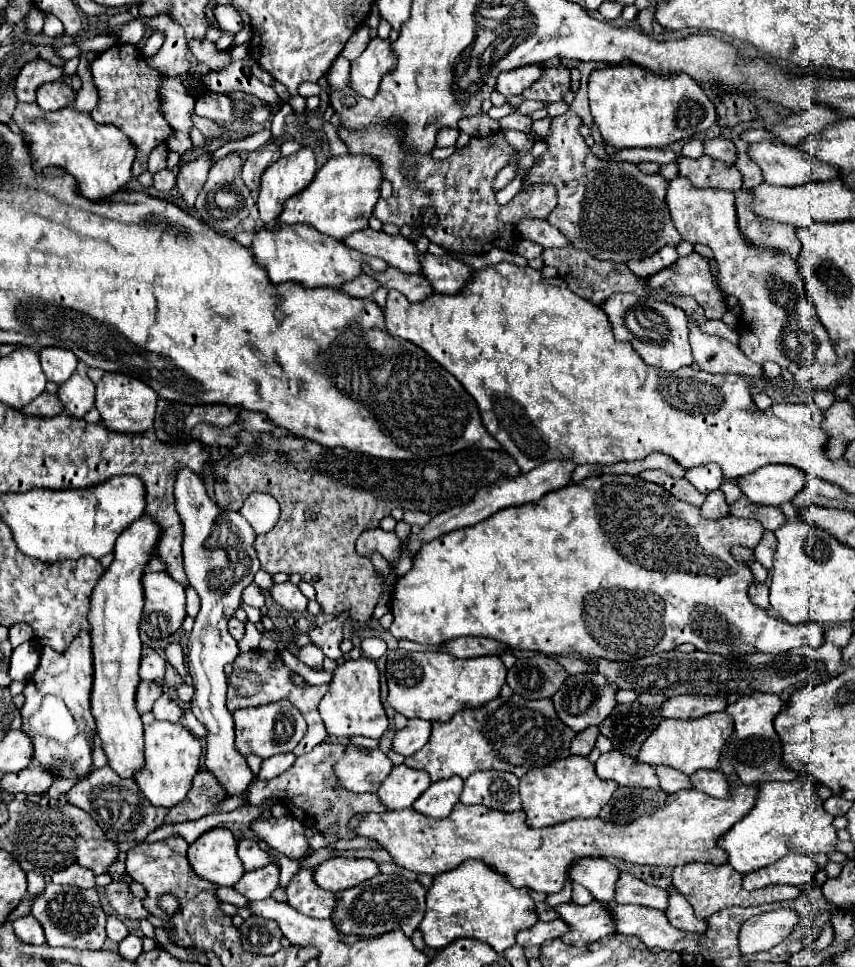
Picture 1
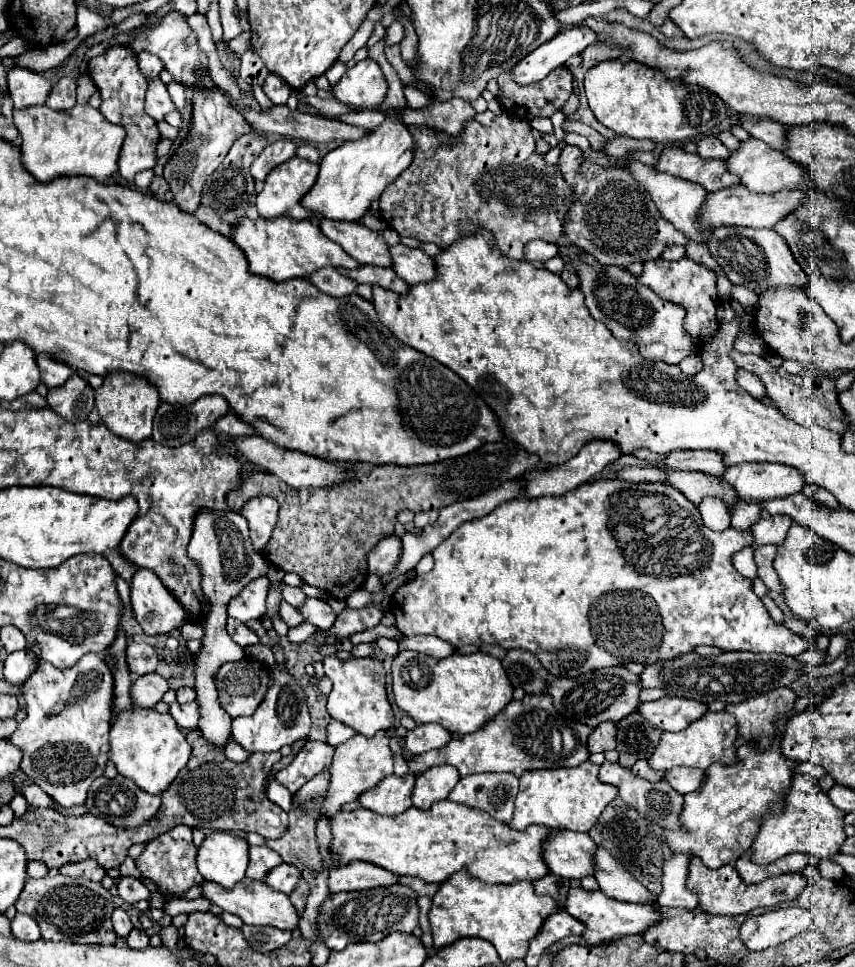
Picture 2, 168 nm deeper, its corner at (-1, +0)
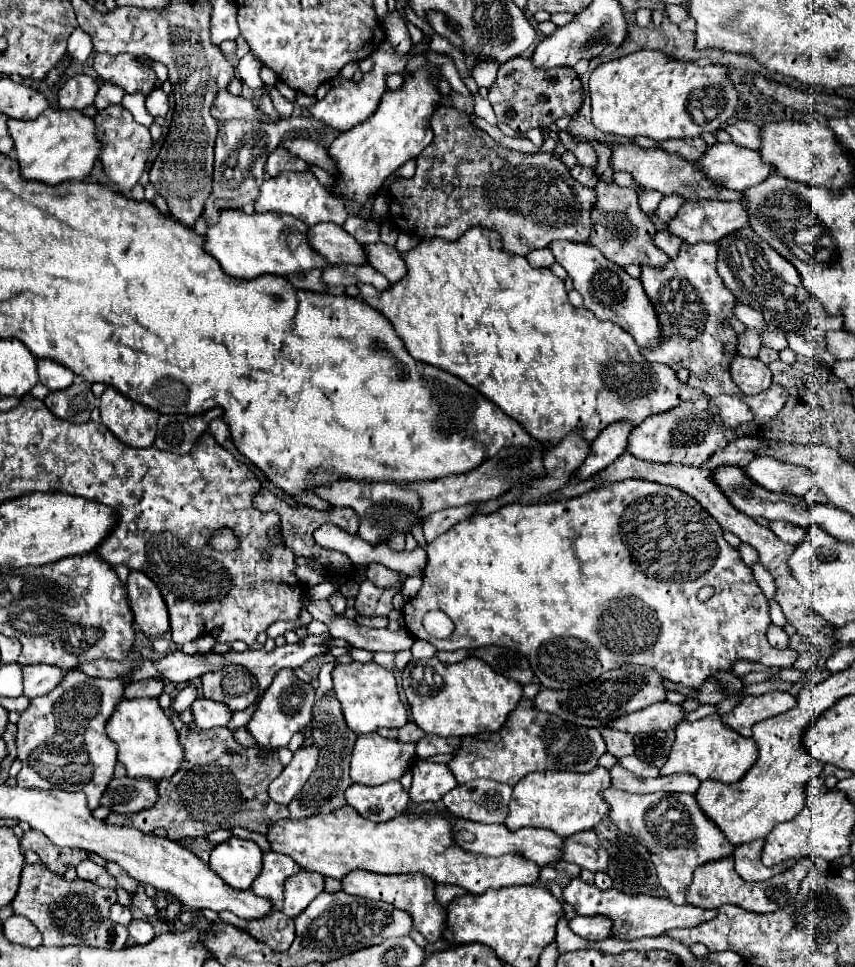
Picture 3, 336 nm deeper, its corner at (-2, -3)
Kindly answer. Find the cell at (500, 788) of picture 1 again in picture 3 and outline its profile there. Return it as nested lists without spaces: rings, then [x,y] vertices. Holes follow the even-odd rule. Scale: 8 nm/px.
[[[475,779],[467,785],[457,785],[451,789],[441,801],[459,819],[475,821],[475,823],[505,823],[509,813],[509,801],[513,797],[513,787],[507,783],[497,783],[493,779]]]

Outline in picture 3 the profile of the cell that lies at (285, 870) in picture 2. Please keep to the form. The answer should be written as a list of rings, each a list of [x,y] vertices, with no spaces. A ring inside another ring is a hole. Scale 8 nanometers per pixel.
[[[299,871],[297,877],[289,877],[283,887],[283,913],[295,919],[319,893],[323,891],[323,875],[311,871]]]

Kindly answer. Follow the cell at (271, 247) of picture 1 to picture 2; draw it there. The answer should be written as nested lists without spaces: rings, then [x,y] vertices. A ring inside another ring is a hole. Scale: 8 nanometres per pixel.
[[[240,216],[238,224],[230,232],[230,240],[246,254],[248,266],[252,274],[266,276],[274,282],[290,280],[290,278],[308,278],[314,270],[322,266],[342,268],[350,256],[334,246],[328,238],[322,238],[322,230],[318,230],[316,220],[296,220],[290,216],[282,218],[256,218],[250,220]]]

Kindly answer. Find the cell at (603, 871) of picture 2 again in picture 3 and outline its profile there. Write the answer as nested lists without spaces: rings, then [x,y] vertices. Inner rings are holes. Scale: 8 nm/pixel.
[[[581,831],[581,833],[575,833],[571,837],[565,839],[565,845],[563,845],[563,859],[569,861],[569,863],[577,863],[581,869],[589,869],[591,873],[607,873],[607,853],[603,849],[603,845],[599,843],[595,831]]]

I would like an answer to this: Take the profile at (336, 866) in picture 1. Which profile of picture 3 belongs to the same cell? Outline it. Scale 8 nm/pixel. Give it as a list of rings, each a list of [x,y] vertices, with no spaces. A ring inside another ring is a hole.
[[[351,871],[341,879],[341,891],[345,893],[359,895],[371,901],[393,903],[397,909],[409,911],[413,915],[413,929],[417,929],[427,939],[427,943],[435,943],[441,939],[445,917],[445,909],[435,901],[433,887],[435,883],[423,875],[379,875],[371,871]]]

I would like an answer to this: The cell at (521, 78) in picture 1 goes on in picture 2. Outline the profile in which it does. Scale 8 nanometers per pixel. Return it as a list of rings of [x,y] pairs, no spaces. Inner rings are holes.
[[[584,24],[564,28],[558,32],[556,38],[538,46],[538,50],[532,50],[532,54],[526,54],[526,58],[522,58],[522,62],[512,68],[514,80],[518,84],[538,82],[546,78],[554,68],[564,66],[568,58],[578,56],[596,42],[598,34]]]

